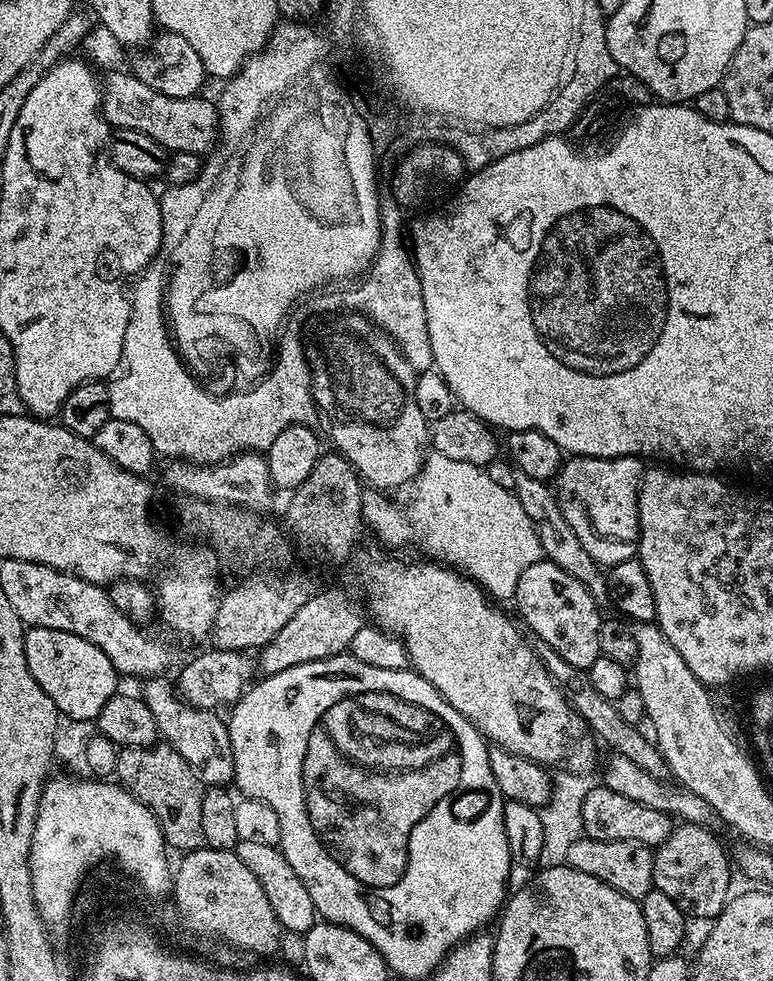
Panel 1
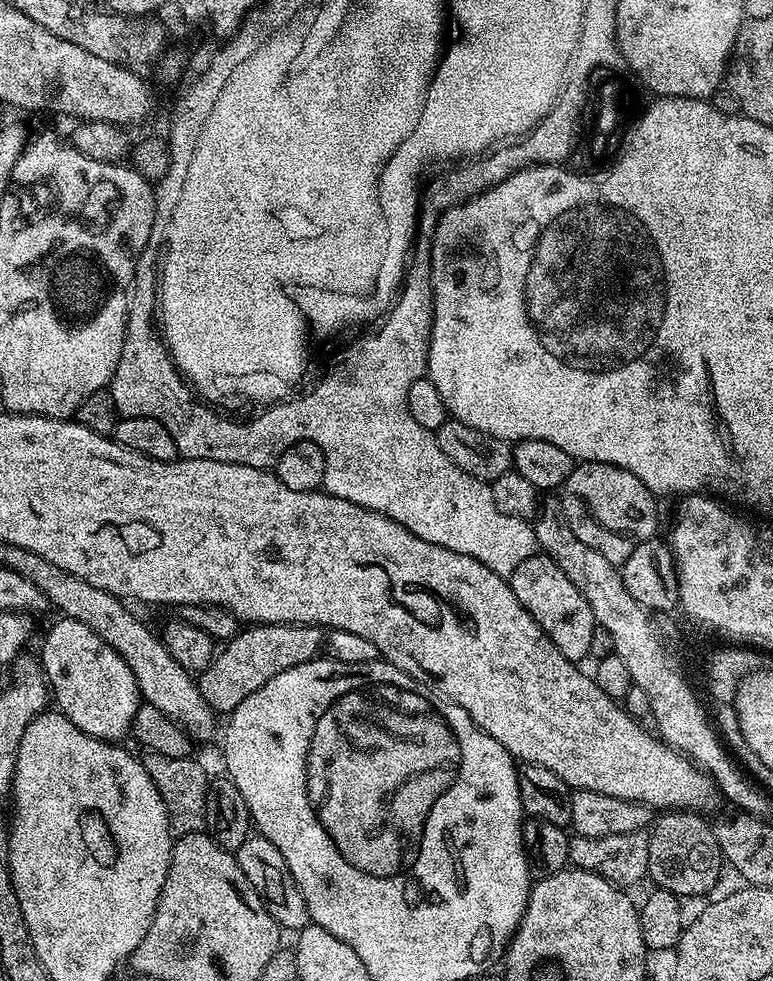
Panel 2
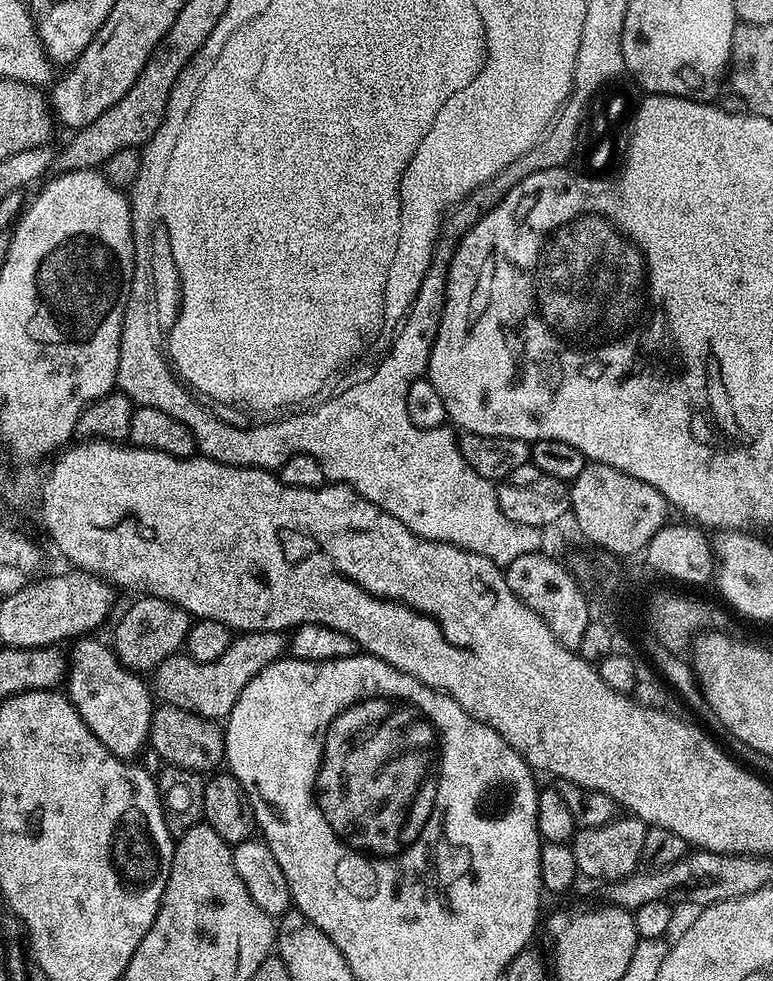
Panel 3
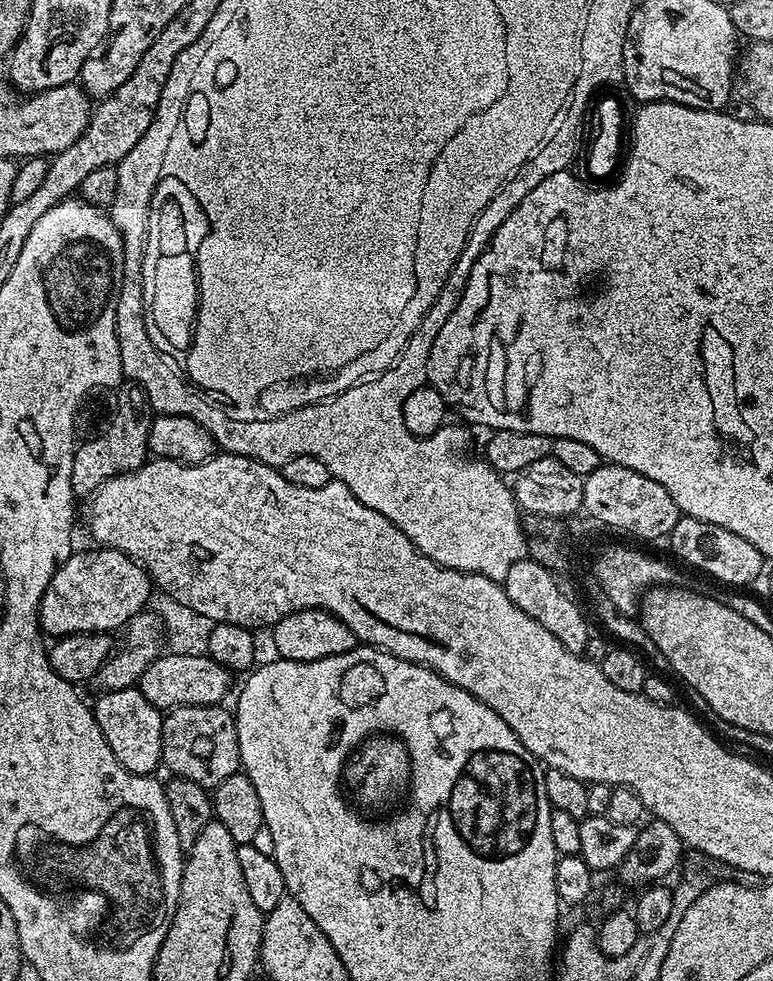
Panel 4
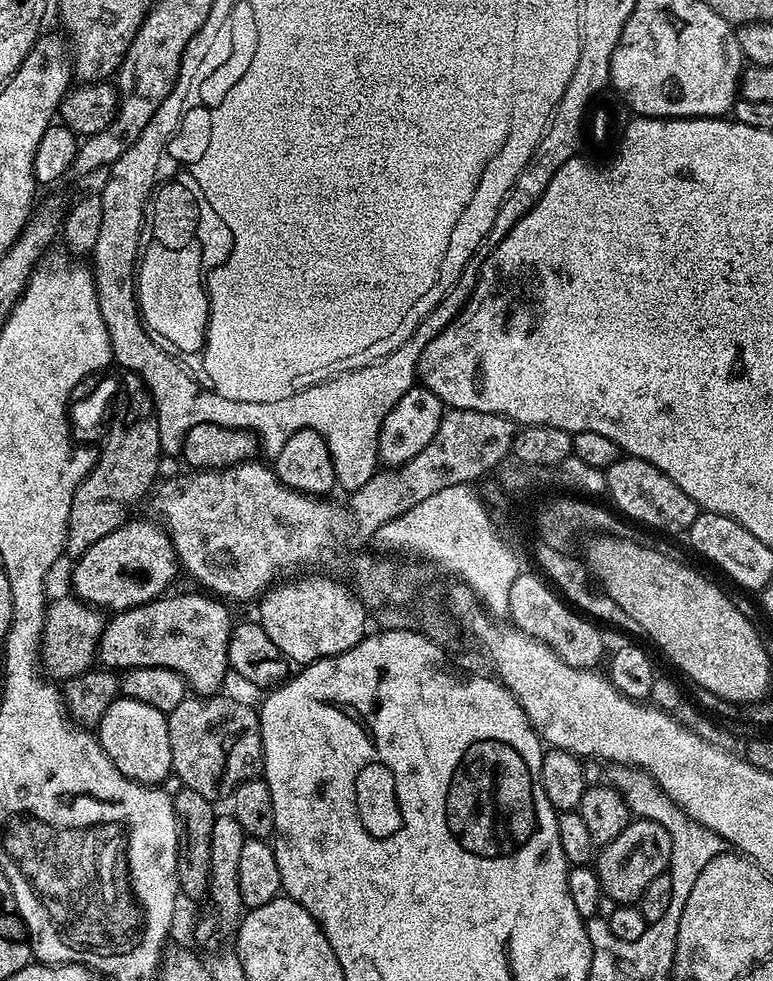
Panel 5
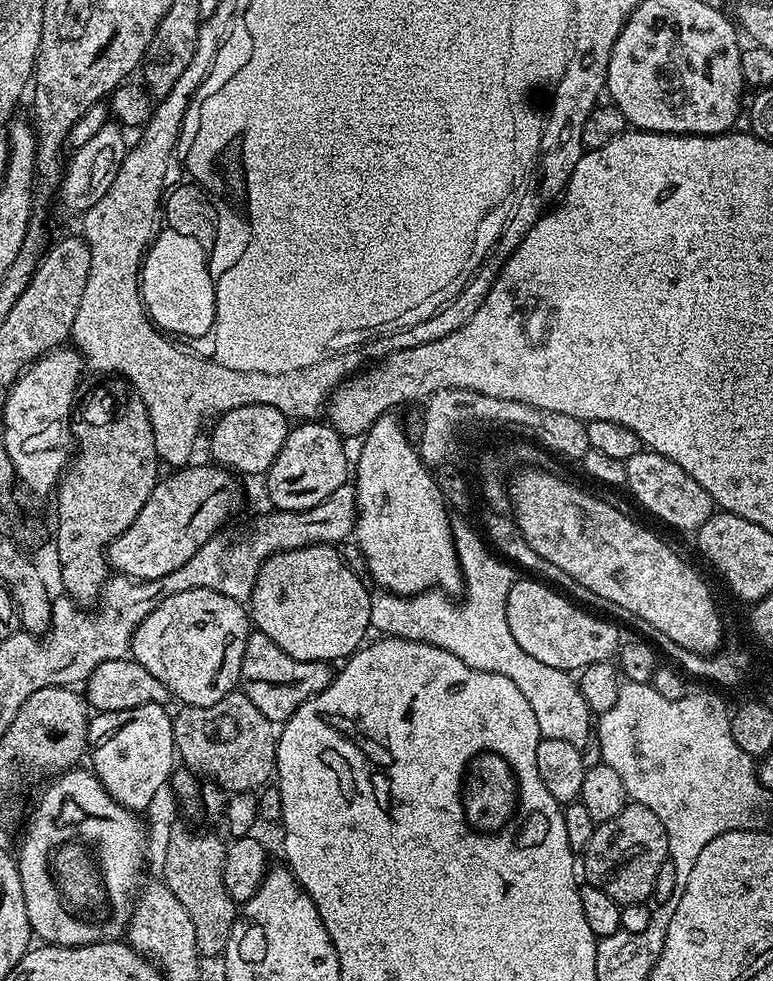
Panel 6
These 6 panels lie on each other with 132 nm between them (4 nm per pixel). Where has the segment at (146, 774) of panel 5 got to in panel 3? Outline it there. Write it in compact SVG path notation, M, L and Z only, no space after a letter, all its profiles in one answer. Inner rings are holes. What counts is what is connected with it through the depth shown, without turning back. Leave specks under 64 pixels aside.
M80 638L71 645L66 677L66 695L90 730L121 760L131 761L148 744L154 711L153 693L141 677L125 668L107 643L96 638Z

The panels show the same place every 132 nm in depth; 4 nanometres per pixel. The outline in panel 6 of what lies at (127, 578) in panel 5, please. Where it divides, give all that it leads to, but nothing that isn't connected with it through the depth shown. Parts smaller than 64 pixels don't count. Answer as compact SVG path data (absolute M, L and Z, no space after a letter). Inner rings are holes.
M215 463L185 466L173 471L172 476L157 479L150 498L146 498L146 506L138 510L138 518L108 548L109 565L119 575L131 576L133 580L157 580L162 574L170 574L170 570L178 570L182 562L190 562L190 558L198 549L221 531L220 527L232 516L232 511L240 504L240 484L235 475L223 466Z

